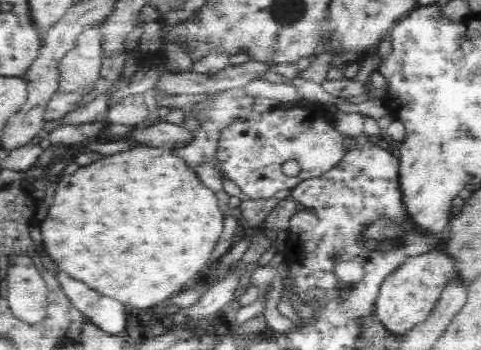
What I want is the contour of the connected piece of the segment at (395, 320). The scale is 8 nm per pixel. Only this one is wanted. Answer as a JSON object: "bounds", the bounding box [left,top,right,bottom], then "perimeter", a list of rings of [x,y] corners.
{"bounds":[374,250,458,334],"perimeter":[[[444,250],[424,256],[406,259],[394,273],[390,273],[379,289],[374,317],[387,331],[406,334],[408,330],[423,324],[442,301],[442,293],[454,277],[458,262]]]}

